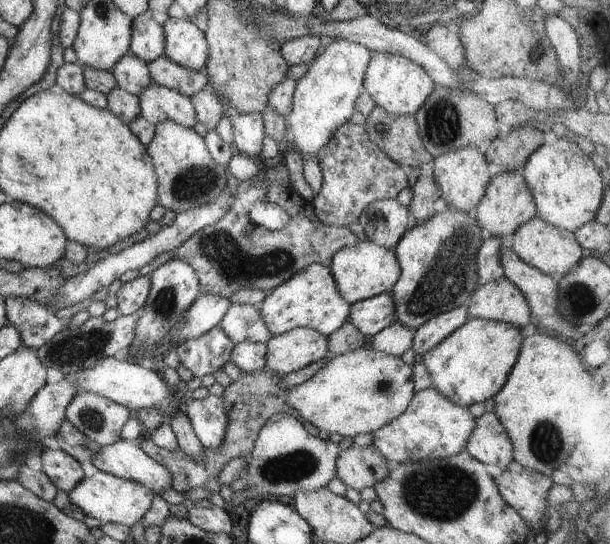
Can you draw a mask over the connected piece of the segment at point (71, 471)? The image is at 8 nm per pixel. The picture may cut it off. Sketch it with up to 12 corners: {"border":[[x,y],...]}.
{"border":[[53,444],[42,470],[69,493],[85,478],[80,461]]}

